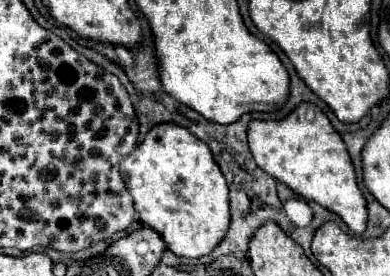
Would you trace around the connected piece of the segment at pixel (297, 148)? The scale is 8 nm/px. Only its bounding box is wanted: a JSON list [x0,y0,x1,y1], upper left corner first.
[248,102,368,234]

